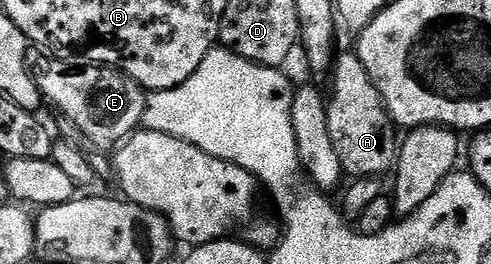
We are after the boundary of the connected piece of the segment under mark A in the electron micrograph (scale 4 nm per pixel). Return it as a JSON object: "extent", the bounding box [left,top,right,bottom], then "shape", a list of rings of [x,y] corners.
{"extent":[327,52,399,179],"shape":[[[356,52],[336,55],[331,79],[333,95],[327,98],[327,132],[331,135],[331,145],[339,156],[342,171],[350,179],[385,176],[394,169],[399,153],[399,134],[393,117],[385,109],[385,102],[379,96],[367,68],[359,60]]]}

